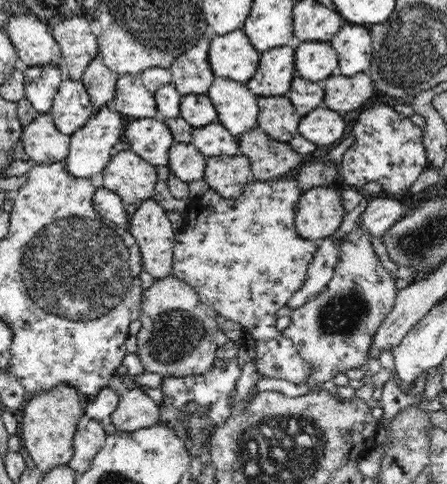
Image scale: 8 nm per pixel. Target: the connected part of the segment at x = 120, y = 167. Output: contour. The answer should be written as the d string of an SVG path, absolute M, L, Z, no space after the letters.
M131 150L115 152L102 174L103 187L119 194L124 204L138 204L154 194L156 167Z

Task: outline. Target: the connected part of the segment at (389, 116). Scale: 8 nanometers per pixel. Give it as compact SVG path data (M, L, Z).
M370 104L353 114L347 136L351 135L356 137L356 143L346 151L340 163L340 177L335 183L340 189L360 190L367 182L376 181L382 185L381 192L384 192L384 195L401 197L406 188L416 182L424 168L430 166L422 141L423 128L416 126L404 114L396 112L394 106Z

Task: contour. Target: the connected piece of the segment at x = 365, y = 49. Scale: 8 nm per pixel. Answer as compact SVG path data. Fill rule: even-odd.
M346 23L330 44L338 55L337 74L352 77L370 68L373 40L367 26Z

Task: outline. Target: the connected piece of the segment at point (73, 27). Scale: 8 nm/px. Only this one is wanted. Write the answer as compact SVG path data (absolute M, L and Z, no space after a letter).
M83 15L63 18L51 24L53 37L62 51L65 76L81 80L86 67L100 54L97 36Z

